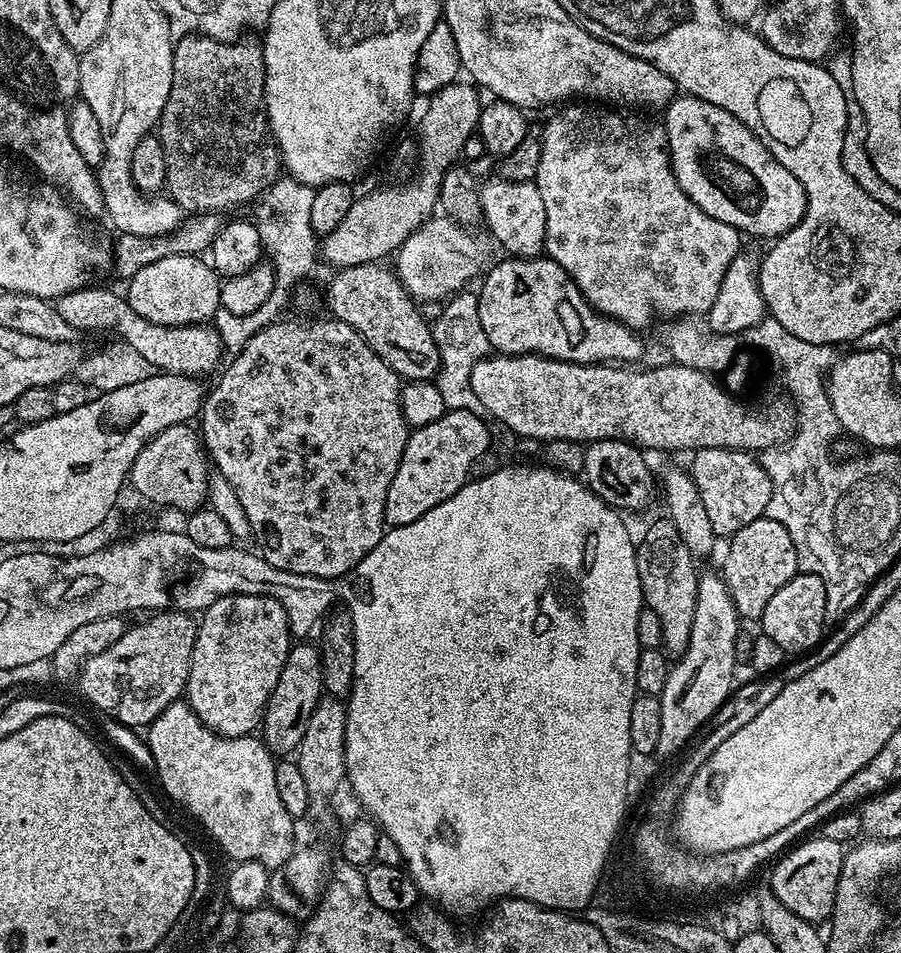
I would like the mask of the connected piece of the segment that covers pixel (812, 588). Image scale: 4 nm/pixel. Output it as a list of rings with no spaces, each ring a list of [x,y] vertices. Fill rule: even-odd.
[[[799,571],[762,610],[758,621],[759,631],[774,638],[785,654],[807,654],[817,647],[826,636],[826,586],[818,574]]]

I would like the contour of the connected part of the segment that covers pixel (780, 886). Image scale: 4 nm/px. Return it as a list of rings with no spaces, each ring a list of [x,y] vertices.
[[[823,834],[813,835],[797,843],[775,861],[776,869],[772,872],[770,891],[782,906],[786,906],[798,918],[811,922],[827,921],[831,917],[832,907],[836,901],[836,887],[845,851],[845,845],[830,842],[830,838]]]

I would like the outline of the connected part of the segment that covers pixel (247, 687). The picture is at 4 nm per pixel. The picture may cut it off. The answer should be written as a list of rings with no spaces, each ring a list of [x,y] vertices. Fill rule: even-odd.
[[[227,596],[218,598],[218,602],[205,608],[198,625],[186,689],[186,703],[192,707],[194,714],[198,714],[200,721],[219,736],[253,735],[263,725],[270,694],[274,694],[274,686],[278,686],[282,666],[286,666],[288,649],[294,643],[293,633],[288,631],[286,610],[282,608],[282,602],[269,596]]]

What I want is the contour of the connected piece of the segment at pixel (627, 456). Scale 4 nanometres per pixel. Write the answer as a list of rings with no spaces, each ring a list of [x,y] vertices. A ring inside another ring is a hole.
[[[594,440],[585,447],[585,460],[582,480],[586,487],[598,498],[605,500],[612,508],[621,513],[640,512],[652,500],[652,472],[644,461],[645,453],[626,440]]]

